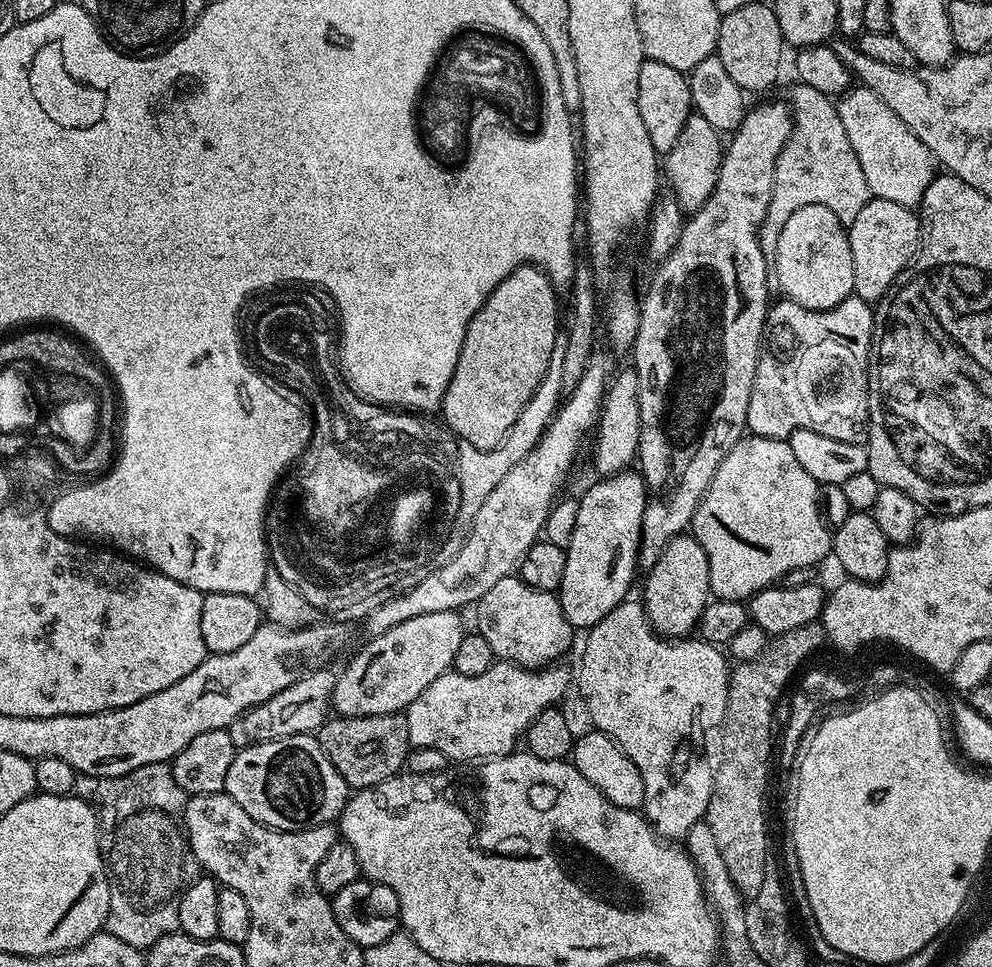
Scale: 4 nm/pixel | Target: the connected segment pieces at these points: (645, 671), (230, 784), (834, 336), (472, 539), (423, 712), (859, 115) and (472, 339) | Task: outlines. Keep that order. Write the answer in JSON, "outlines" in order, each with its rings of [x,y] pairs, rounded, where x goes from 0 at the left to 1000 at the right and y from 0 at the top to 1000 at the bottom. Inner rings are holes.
{"outlines":[[[[640,618],[619,627],[607,643],[592,650],[590,658],[593,659],[585,678],[585,720],[597,744],[596,752],[610,757],[628,776],[631,784],[643,792],[649,814],[647,840],[657,853],[657,859],[673,871],[689,870],[696,854],[709,848],[714,838],[718,801],[710,784],[710,770],[712,758],[721,754],[732,738],[735,679],[723,667],[705,660],[670,660],[664,657],[653,642],[648,624]]],[[[318,760],[293,761],[279,765],[264,765],[251,768],[251,774],[243,772],[238,779],[236,788],[232,788],[232,796],[228,800],[226,818],[252,846],[269,856],[279,856],[285,860],[299,860],[317,854],[335,852],[347,839],[351,829],[353,816],[345,800],[337,796],[333,784],[325,776],[322,764]]],[[[865,305],[854,306],[849,312],[845,312],[843,319],[833,321],[817,321],[813,316],[804,316],[798,310],[786,308],[779,313],[774,321],[774,328],[770,334],[770,346],[766,368],[762,370],[762,386],[760,387],[760,399],[756,403],[756,418],[752,424],[754,433],[753,446],[760,451],[771,451],[788,455],[804,445],[821,445],[825,449],[833,449],[833,453],[845,453],[845,457],[861,457],[871,459],[875,449],[875,363],[879,357],[879,325],[881,319],[874,310]]],[[[601,362],[597,365],[591,385],[584,392],[583,399],[579,399],[579,407],[572,410],[559,423],[551,445],[538,465],[534,465],[534,469],[526,474],[526,478],[522,478],[522,482],[518,482],[518,486],[514,486],[502,503],[498,503],[494,515],[486,519],[486,527],[482,527],[476,547],[467,555],[465,563],[468,564],[445,587],[436,586],[431,589],[436,592],[428,590],[412,612],[384,623],[381,631],[366,642],[365,649],[371,653],[372,659],[389,656],[389,651],[401,647],[401,643],[421,639],[421,635],[468,631],[471,625],[479,626],[484,622],[498,602],[517,595],[530,569],[545,557],[552,529],[566,512],[565,504],[569,501],[589,447],[594,448],[602,437],[609,405],[619,389],[616,370],[605,364]]],[[[498,685],[494,689],[494,693],[490,693],[490,697],[478,697],[471,699],[470,697],[462,697],[459,693],[447,695],[442,701],[438,701],[438,705],[433,705],[433,709],[429,709],[429,714],[425,714],[425,718],[421,718],[421,722],[417,722],[417,726],[409,734],[409,744],[411,747],[411,768],[415,774],[432,774],[433,776],[443,776],[451,786],[460,788],[460,786],[476,786],[472,788],[487,788],[502,782],[513,781],[521,772],[520,764],[527,762],[531,758],[532,753],[538,747],[538,743],[542,743],[542,738],[546,738],[554,731],[564,729],[565,723],[573,716],[573,695],[566,689],[549,689],[539,693],[534,691],[526,691],[522,687],[513,687],[511,685]]],[[[856,90],[842,104],[842,110],[847,132],[853,134],[853,143],[857,143],[861,159],[865,159],[865,172],[869,172],[869,180],[873,180],[876,200],[893,205],[893,209],[905,209],[905,213],[926,216],[938,188],[946,181],[946,166],[940,157],[925,147],[921,134],[917,134],[917,130],[913,130],[881,93]]],[[[524,274],[511,284],[491,306],[482,325],[475,330],[463,362],[462,375],[451,397],[444,421],[447,437],[461,454],[468,455],[492,467],[501,463],[512,451],[514,441],[521,435],[534,412],[540,408],[542,397],[553,381],[557,362],[563,358],[563,310],[559,295],[541,274]]]]}

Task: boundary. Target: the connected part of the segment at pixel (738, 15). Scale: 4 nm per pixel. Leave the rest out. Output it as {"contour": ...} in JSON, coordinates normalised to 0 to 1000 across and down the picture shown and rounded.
{"contour":[[[759,2],[756,6],[748,6],[727,16],[720,57],[728,64],[728,68],[732,68],[736,81],[748,89],[751,97],[770,95],[785,81],[790,53],[790,36],[784,27],[782,9],[777,3]]]}

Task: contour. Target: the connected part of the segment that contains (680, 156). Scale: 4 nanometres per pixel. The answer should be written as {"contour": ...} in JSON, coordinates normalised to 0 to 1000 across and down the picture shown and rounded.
{"contour":[[[701,118],[694,120],[692,122],[692,128],[688,130],[688,139],[683,139],[683,147],[679,147],[679,151],[671,158],[667,165],[667,178],[671,183],[671,190],[673,186],[674,192],[677,193],[678,200],[676,199],[676,202],[691,220],[697,221],[704,218],[716,206],[718,198],[722,194],[722,189],[724,188],[727,164],[727,138],[723,137],[720,130],[716,130],[716,126],[712,126],[712,122]]]}

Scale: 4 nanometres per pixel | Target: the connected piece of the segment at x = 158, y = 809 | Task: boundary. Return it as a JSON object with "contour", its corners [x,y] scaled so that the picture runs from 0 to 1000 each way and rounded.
{"contour":[[[168,789],[139,792],[139,796],[131,796],[122,802],[78,801],[76,822],[86,827],[96,838],[101,865],[107,865],[107,869],[109,869],[109,882],[105,884],[105,892],[109,900],[109,915],[111,916],[111,941],[109,942],[107,962],[111,966],[115,966],[115,970],[123,970],[123,974],[127,974],[130,978],[148,982],[152,980],[155,974],[159,974],[159,970],[178,963],[181,958],[179,953],[179,933],[183,933],[185,919],[192,913],[192,905],[190,906],[192,882],[190,880],[190,866],[185,859],[185,839],[190,832],[190,823],[183,817],[183,813],[179,813],[179,809],[175,809],[175,800]]]}

